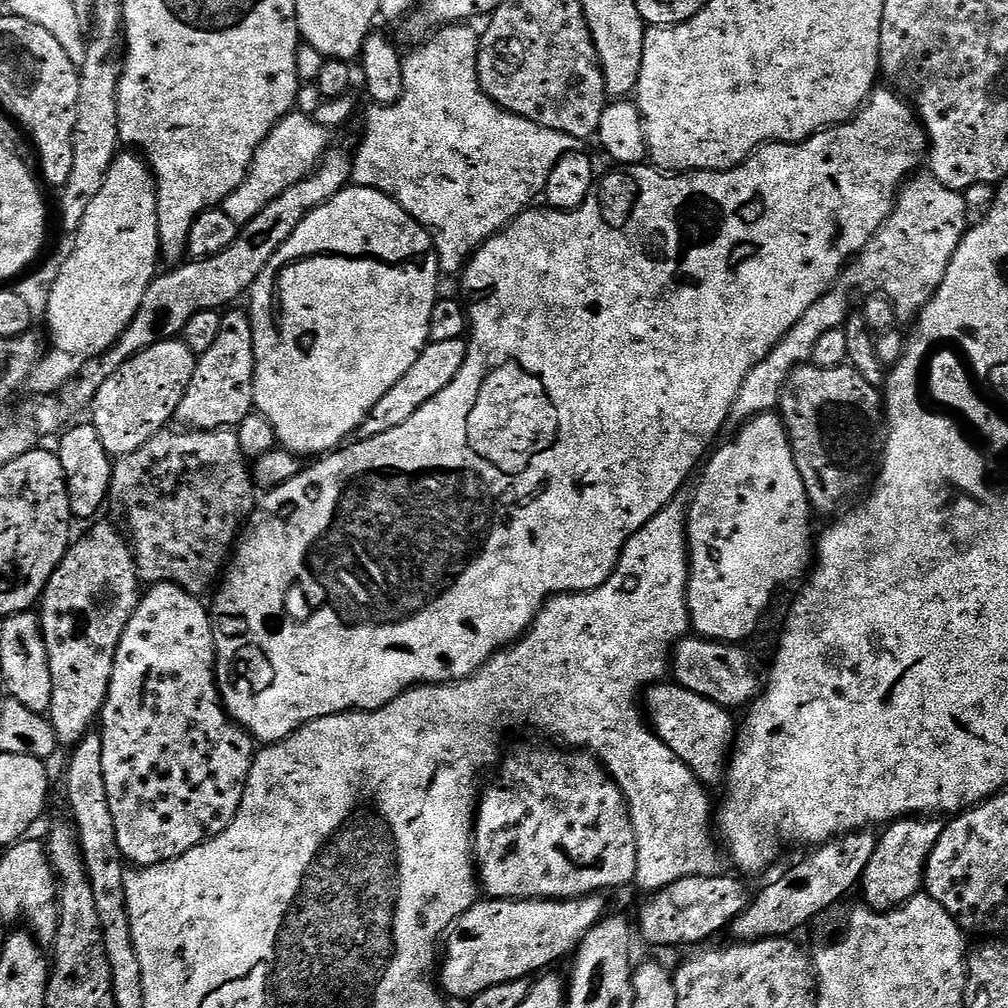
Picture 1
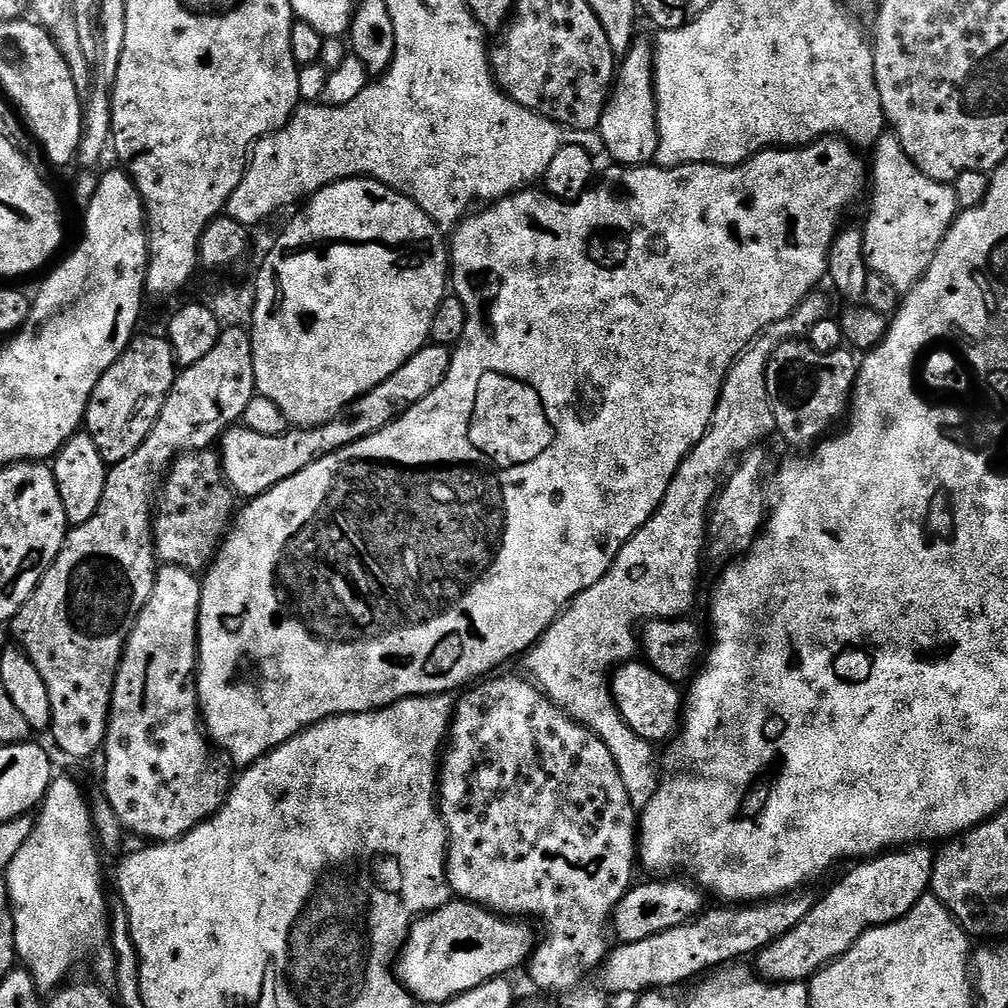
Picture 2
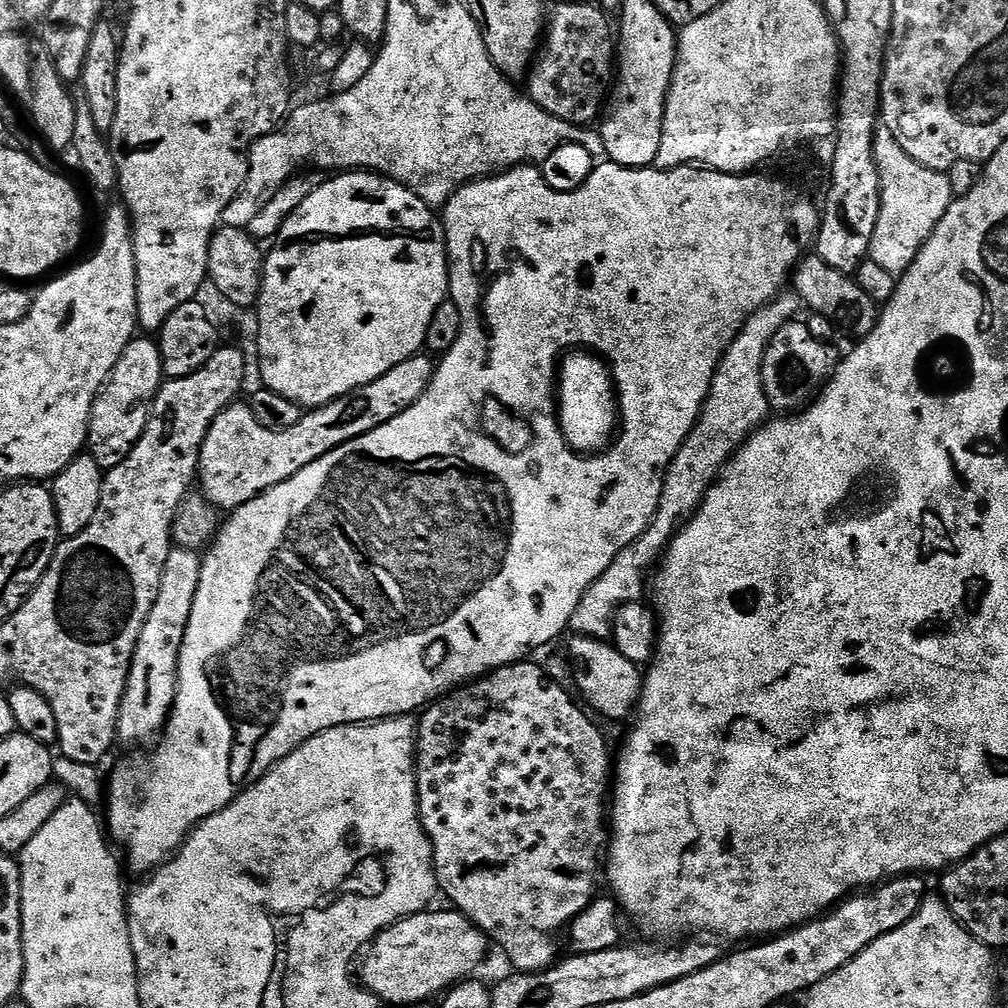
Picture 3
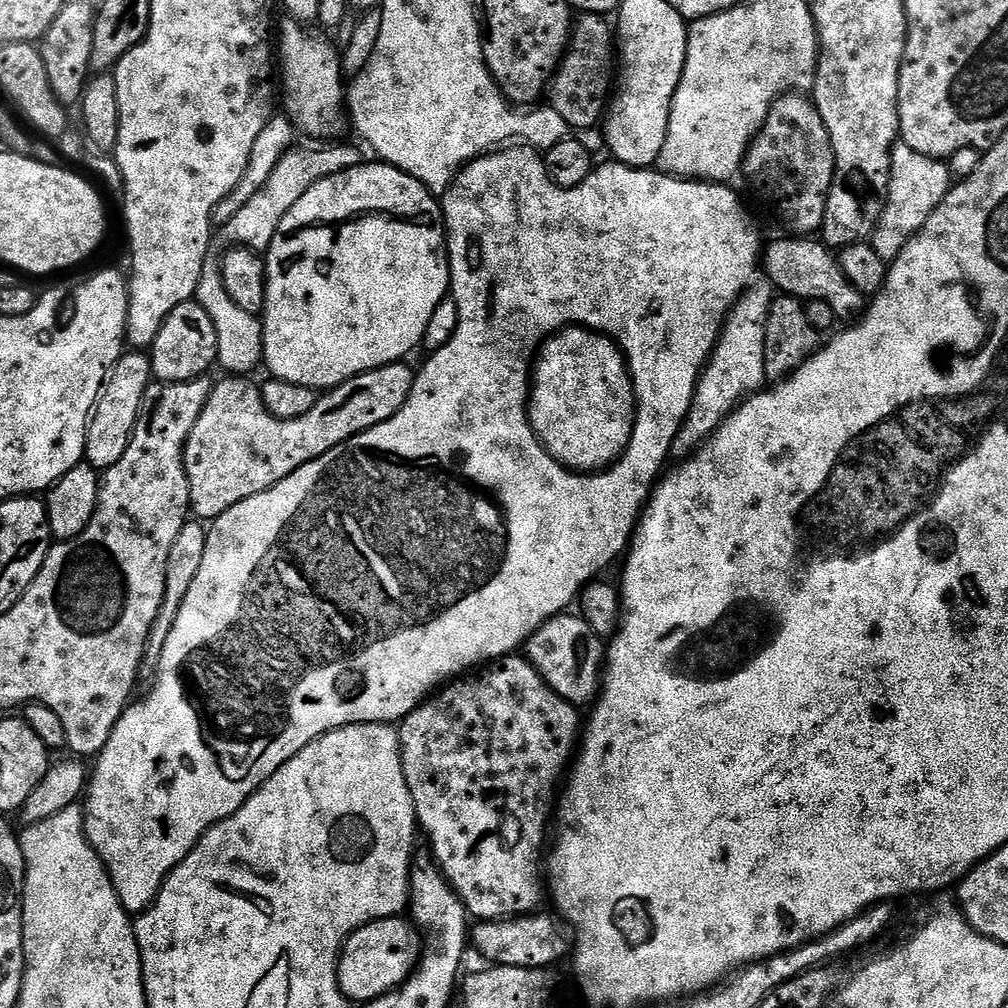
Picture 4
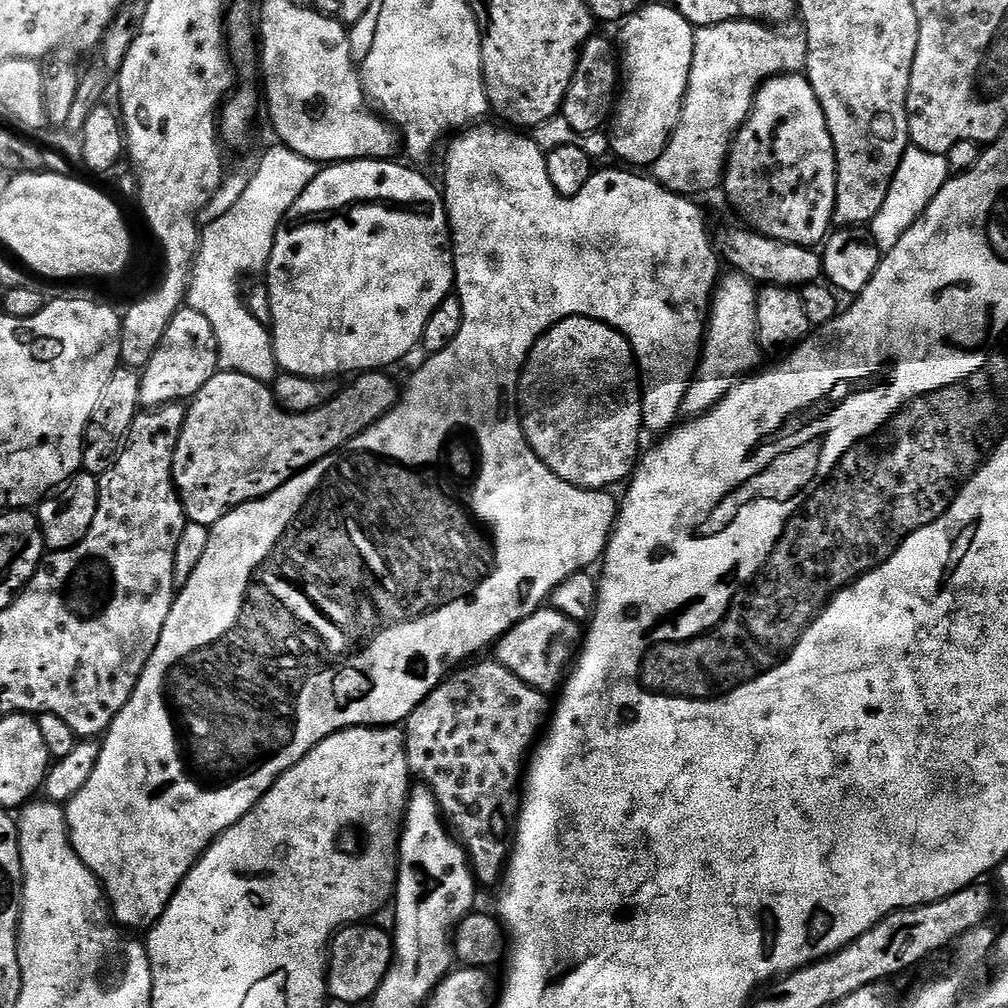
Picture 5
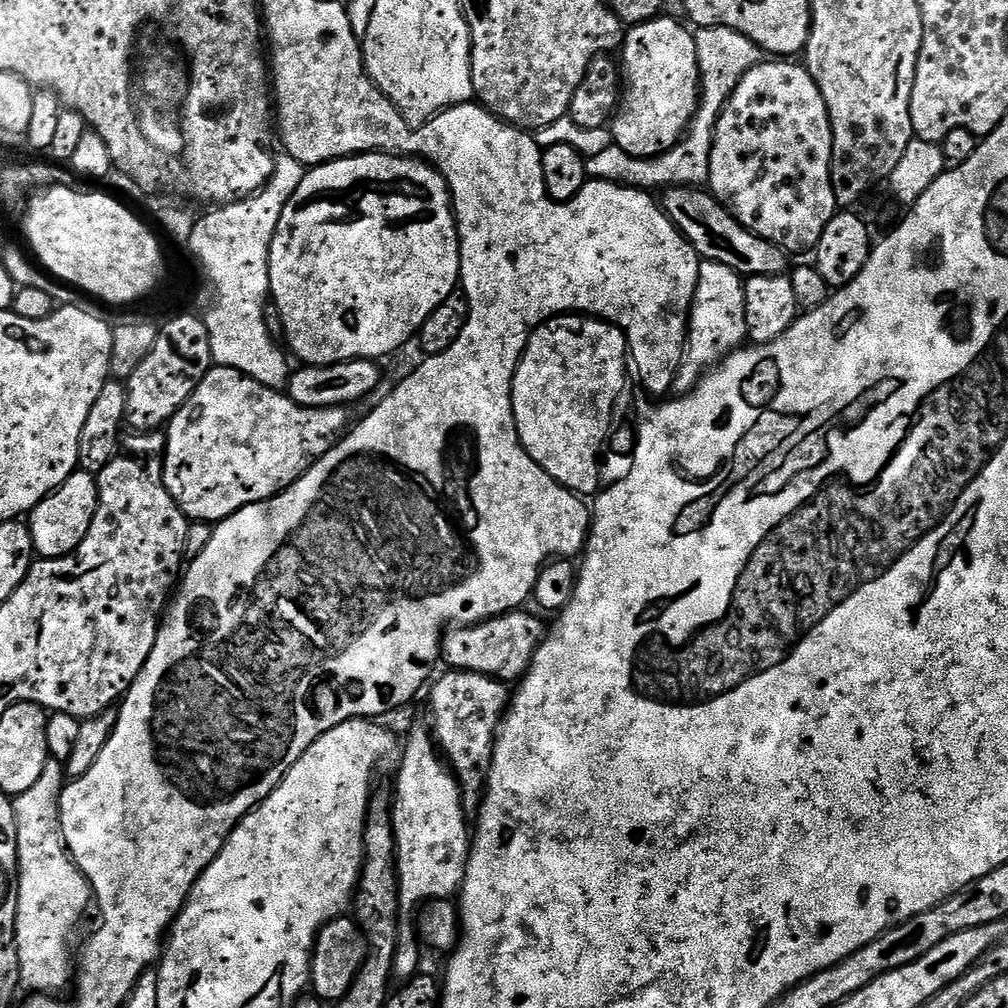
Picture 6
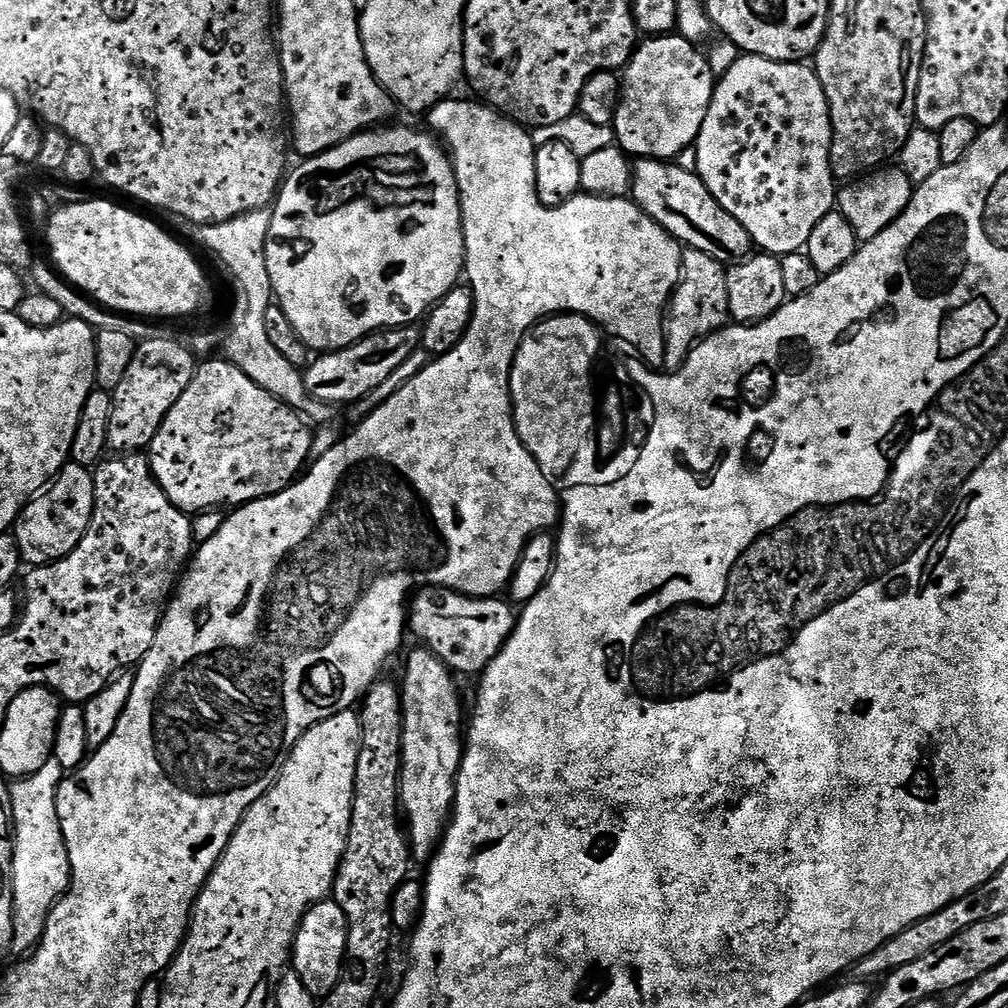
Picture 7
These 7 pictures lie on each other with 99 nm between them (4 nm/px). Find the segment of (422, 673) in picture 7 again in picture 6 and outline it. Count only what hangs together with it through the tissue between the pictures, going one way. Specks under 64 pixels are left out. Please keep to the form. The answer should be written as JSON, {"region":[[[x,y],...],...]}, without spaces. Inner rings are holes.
{"region":[[[427,727],[416,728],[409,734],[408,741],[405,744],[403,741],[399,756],[396,796],[394,792],[390,800],[401,919],[394,972],[397,977],[411,978],[421,971],[421,945],[417,943],[418,932],[413,921],[411,924],[408,919],[411,916],[413,919],[429,900],[447,900],[459,893],[464,882],[464,867],[468,865],[470,820],[464,811],[460,782],[452,775]]]}

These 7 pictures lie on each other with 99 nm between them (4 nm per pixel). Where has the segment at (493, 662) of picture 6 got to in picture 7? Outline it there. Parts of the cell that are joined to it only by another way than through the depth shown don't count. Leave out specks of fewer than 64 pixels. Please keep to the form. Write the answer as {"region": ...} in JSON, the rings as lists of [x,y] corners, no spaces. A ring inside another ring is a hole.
{"region":[[[421,588],[410,600],[411,631],[413,628],[420,639],[417,641],[423,642],[453,673],[483,673],[516,628],[517,609],[507,599],[500,599],[504,598],[466,596],[453,588]]]}

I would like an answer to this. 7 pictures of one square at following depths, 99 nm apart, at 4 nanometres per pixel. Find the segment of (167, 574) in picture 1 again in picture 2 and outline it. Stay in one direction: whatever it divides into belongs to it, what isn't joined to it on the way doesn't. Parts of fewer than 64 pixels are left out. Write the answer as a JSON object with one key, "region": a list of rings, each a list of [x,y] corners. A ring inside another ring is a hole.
{"region":[[[219,451],[185,452],[183,456],[177,456],[168,470],[154,508],[152,539],[157,557],[164,564],[203,573],[216,559],[220,545],[234,523],[237,508],[238,500],[224,477]]]}

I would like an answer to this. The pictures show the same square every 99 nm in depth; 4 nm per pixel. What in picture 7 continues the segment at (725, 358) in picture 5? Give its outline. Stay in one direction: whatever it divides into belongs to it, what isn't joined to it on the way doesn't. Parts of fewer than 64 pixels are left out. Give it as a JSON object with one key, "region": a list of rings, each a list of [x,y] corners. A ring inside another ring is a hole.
{"region":[[[685,251],[680,284],[672,293],[664,321],[663,367],[668,370],[681,368],[693,346],[710,333],[725,327],[729,320],[725,265],[710,258],[710,254]]]}

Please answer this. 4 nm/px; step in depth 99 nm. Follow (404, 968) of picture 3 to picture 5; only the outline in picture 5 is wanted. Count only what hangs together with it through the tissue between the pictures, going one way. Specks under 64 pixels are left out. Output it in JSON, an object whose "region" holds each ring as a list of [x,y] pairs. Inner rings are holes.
{"region":[[[357,922],[340,929],[332,938],[328,949],[328,994],[334,1001],[341,1000],[344,1004],[360,1004],[371,1001],[372,995],[378,990],[382,978],[386,978],[388,968],[392,965],[392,937],[386,931],[375,928],[372,922]]]}

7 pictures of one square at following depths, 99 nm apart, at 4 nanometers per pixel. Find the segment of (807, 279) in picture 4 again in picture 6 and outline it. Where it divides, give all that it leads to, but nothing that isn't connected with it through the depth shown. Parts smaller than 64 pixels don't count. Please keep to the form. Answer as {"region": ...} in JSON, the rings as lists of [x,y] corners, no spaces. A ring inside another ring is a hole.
{"region":[[[671,187],[663,193],[663,196],[664,211],[704,260],[713,260],[722,266],[730,266],[730,270],[740,273],[744,278],[762,274],[782,276],[789,271],[789,253],[774,242],[766,242],[766,238],[746,230],[746,226],[742,226],[742,222],[735,220],[731,212],[712,195],[711,191],[701,190],[699,187]]]}

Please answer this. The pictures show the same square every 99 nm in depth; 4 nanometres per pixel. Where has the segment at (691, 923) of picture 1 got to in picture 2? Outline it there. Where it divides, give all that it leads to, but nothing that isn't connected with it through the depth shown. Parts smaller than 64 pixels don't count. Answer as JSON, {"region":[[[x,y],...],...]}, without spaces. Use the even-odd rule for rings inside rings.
{"region":[[[658,878],[654,884],[640,884],[629,888],[622,902],[612,913],[610,921],[614,929],[614,936],[620,944],[646,942],[646,938],[654,938],[654,934],[662,934],[674,930],[696,919],[705,911],[706,896],[701,889],[692,882],[674,882],[672,878]],[[640,884],[640,885],[639,885]]]}

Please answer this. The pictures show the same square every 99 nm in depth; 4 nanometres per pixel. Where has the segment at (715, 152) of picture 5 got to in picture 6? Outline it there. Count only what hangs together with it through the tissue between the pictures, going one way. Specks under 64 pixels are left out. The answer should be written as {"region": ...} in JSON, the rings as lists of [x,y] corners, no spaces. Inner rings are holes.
{"region":[[[701,28],[695,33],[695,37],[696,53],[700,63],[700,107],[696,109],[696,116],[689,124],[684,139],[668,152],[647,158],[633,158],[615,142],[597,147],[593,151],[596,153],[593,156],[589,155],[584,162],[591,179],[609,180],[615,184],[625,184],[627,188],[645,190],[695,188],[707,185],[710,174],[710,150],[718,118],[741,78],[755,64],[761,63],[762,53],[755,42],[743,36],[741,32],[735,32],[733,28]]]}

